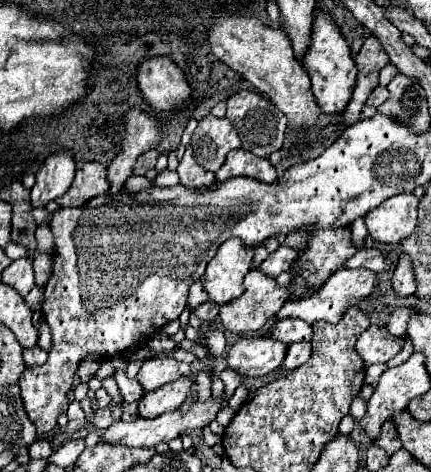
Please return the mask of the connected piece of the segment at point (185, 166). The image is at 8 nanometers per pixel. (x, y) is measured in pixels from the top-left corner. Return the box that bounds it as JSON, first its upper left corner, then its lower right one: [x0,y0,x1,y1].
[177,148,215,188]

